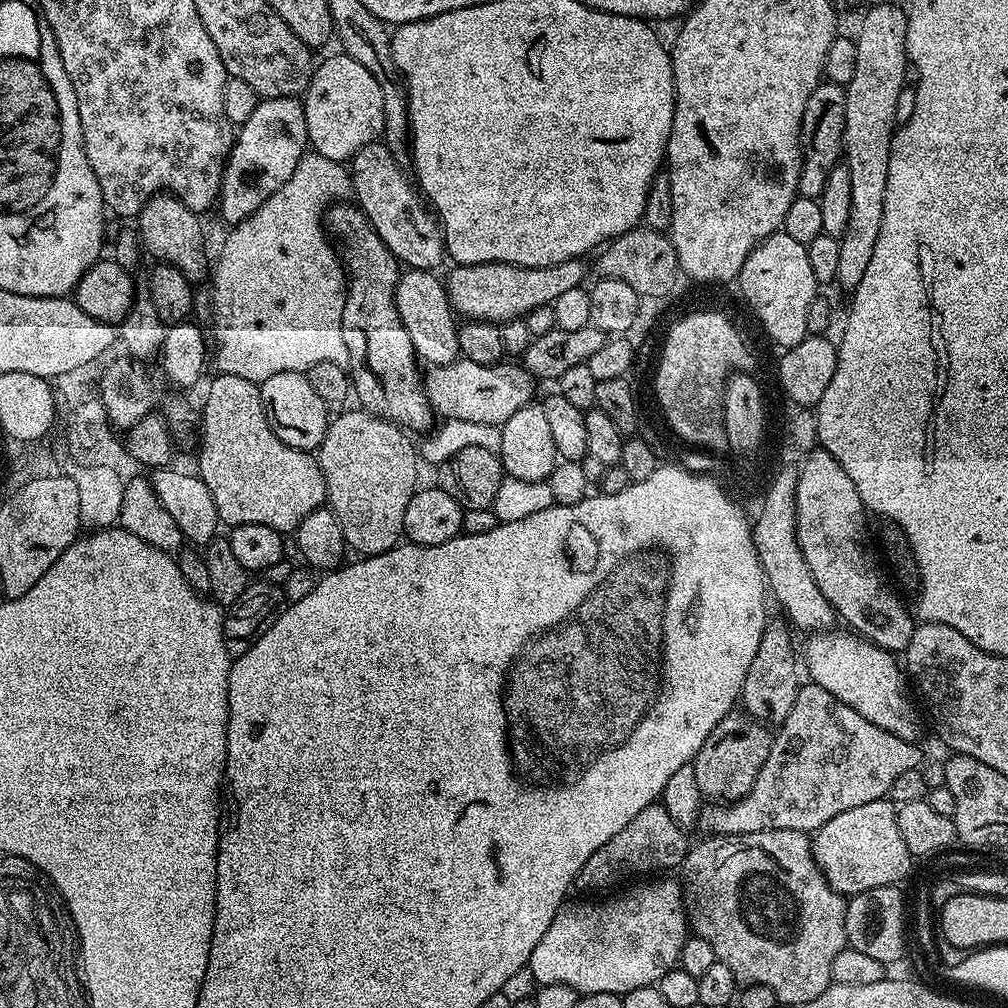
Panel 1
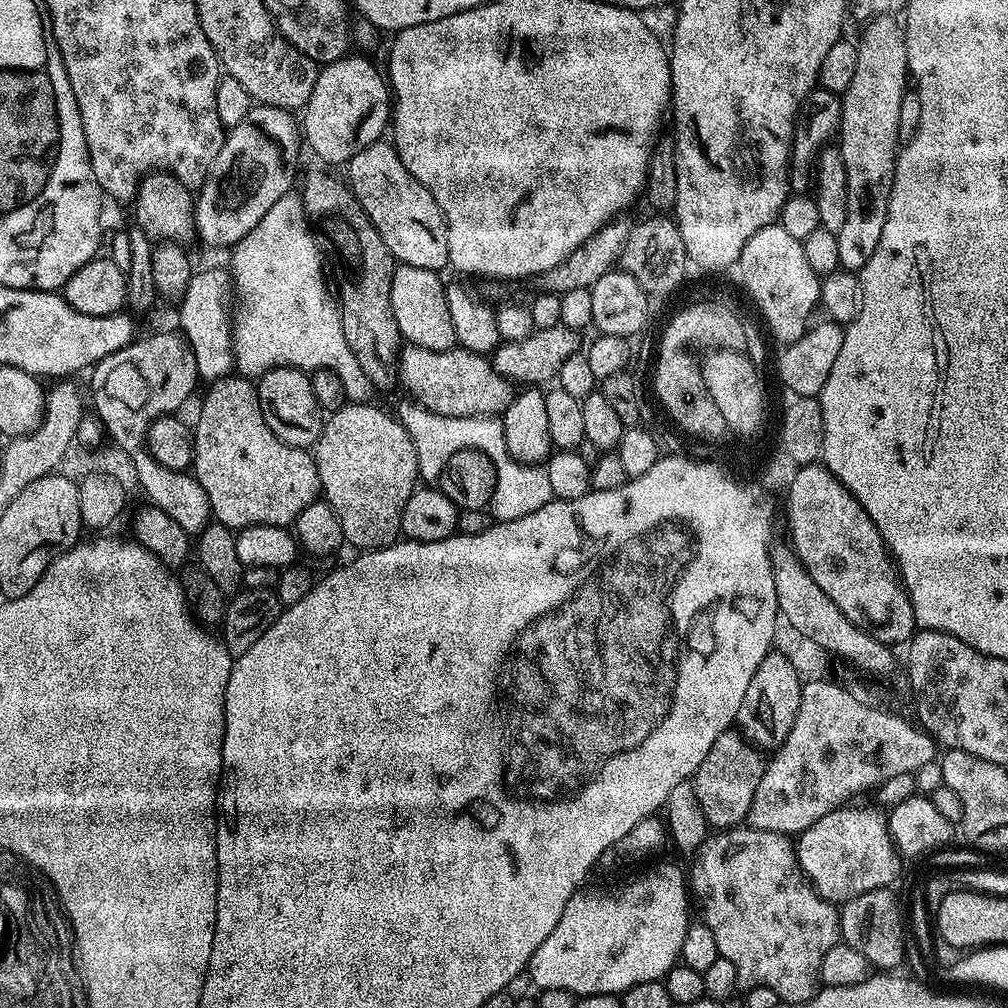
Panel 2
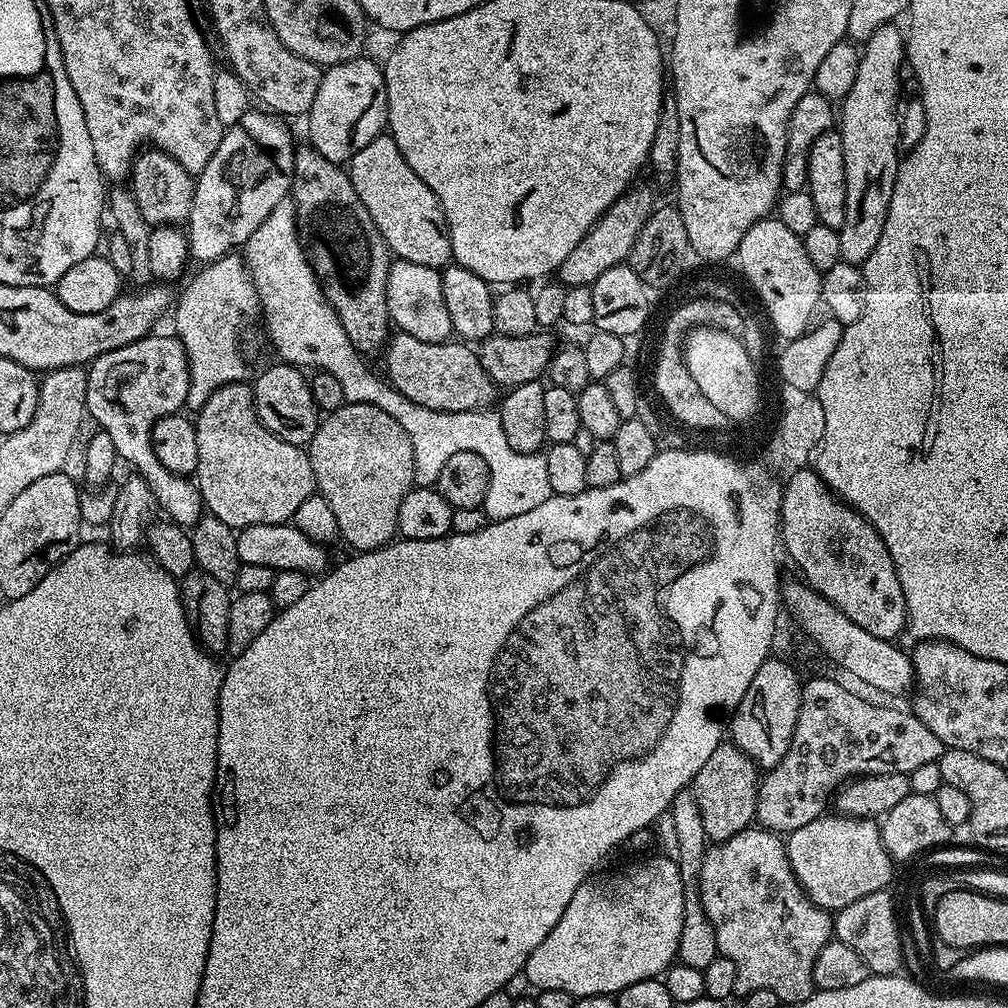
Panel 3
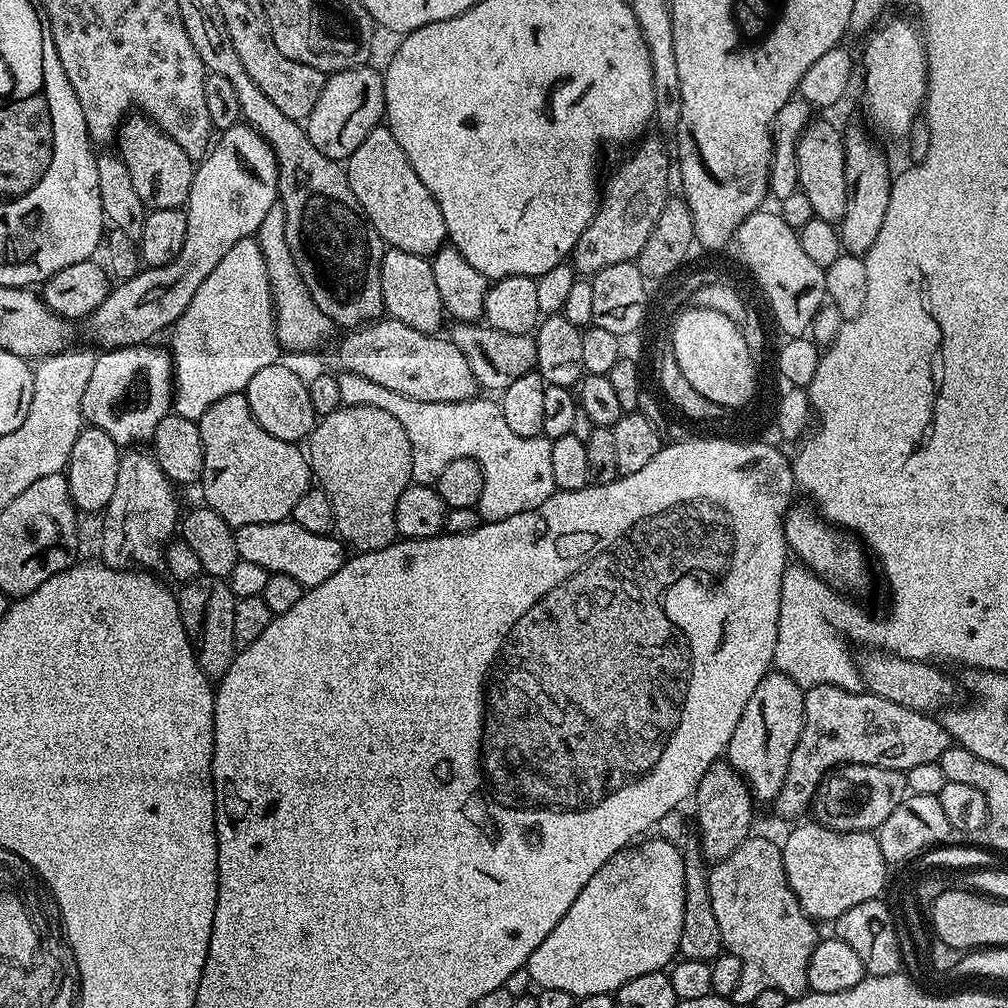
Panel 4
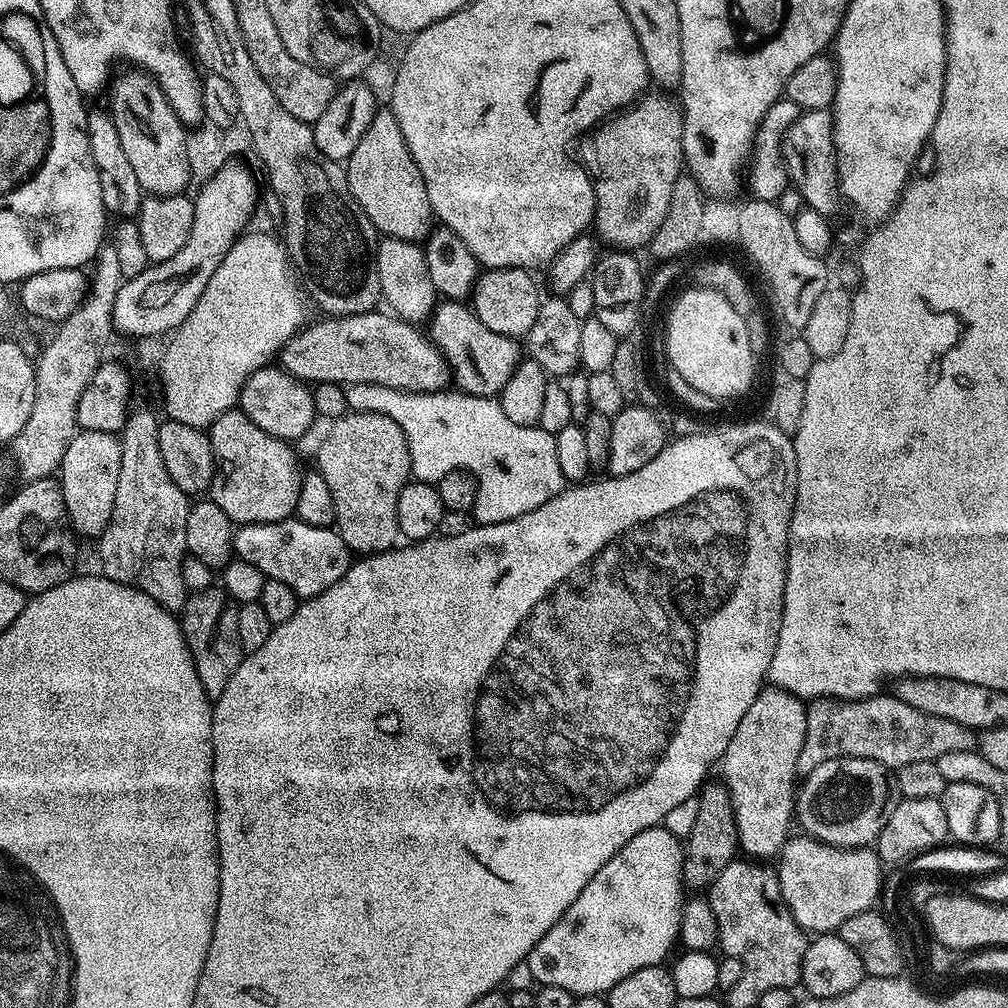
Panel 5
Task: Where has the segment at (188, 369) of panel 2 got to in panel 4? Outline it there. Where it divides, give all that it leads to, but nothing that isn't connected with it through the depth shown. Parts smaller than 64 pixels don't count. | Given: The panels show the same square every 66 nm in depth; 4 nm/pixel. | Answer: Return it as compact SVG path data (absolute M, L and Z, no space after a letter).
M145 343L101 351L94 362L94 374L86 386L86 394L82 394L85 421L93 428L106 430L121 446L151 441L158 422L174 408L172 353L152 347L151 343Z

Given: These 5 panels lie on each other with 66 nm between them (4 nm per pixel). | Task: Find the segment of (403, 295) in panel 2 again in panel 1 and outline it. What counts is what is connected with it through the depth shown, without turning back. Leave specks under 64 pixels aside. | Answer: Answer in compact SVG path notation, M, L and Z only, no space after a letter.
M414 268L405 271L400 277L396 287L396 309L402 318L402 326L406 326L407 334L414 342L414 350L425 365L435 366L438 364L453 364L461 359L460 347L458 346L458 317L452 310L452 303L448 301L448 290L443 279L436 277L437 273L423 268Z

